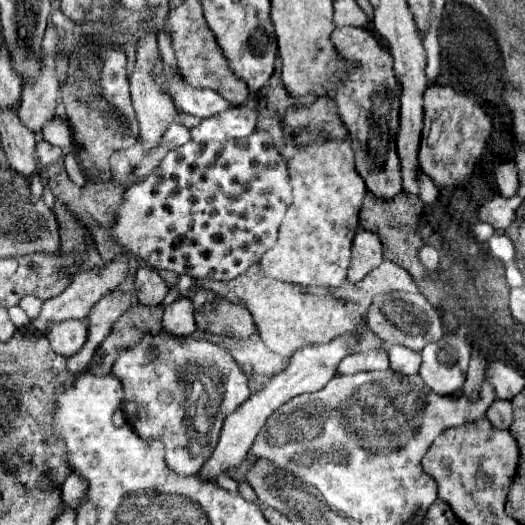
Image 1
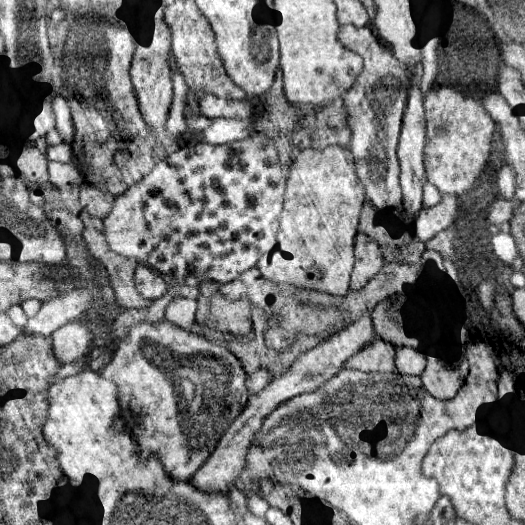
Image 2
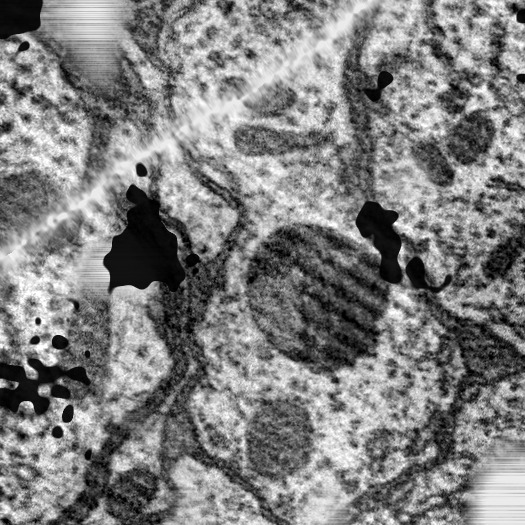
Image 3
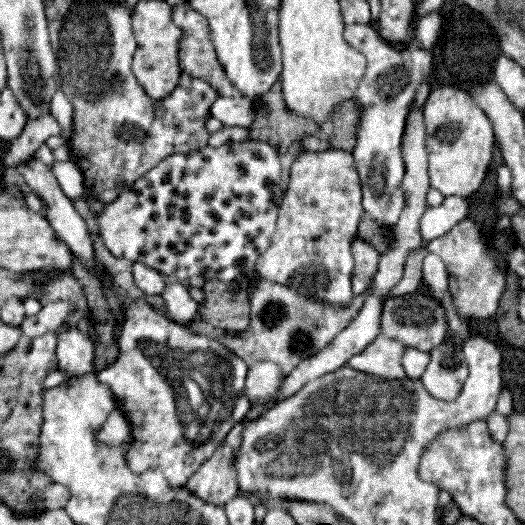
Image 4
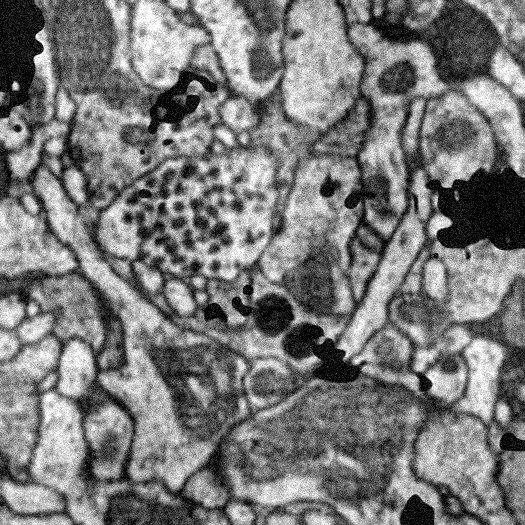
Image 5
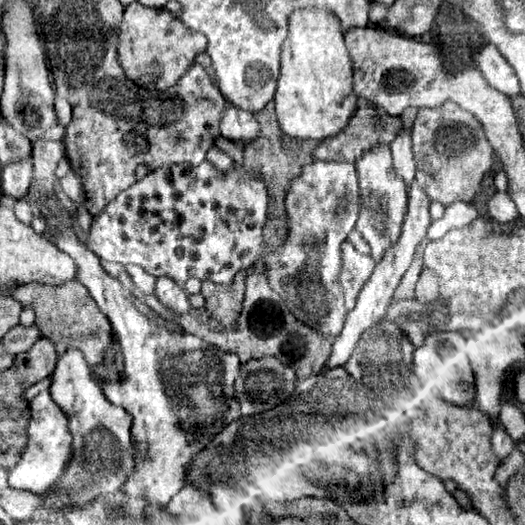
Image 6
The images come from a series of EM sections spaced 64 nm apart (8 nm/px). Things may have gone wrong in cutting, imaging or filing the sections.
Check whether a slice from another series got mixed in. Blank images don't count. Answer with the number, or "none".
3

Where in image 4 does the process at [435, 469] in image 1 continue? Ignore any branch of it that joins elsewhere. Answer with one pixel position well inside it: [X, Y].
[464, 460]

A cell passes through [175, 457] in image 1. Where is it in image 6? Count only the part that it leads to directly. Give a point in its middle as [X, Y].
[180, 391]

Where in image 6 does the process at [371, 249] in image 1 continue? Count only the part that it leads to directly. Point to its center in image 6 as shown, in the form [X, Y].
[356, 269]

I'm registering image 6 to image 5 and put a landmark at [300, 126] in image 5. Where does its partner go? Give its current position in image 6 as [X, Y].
[293, 130]

